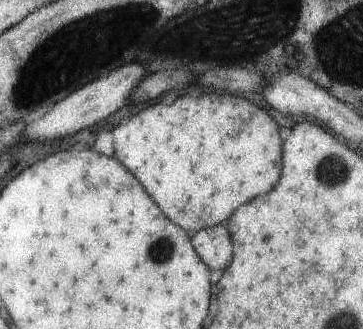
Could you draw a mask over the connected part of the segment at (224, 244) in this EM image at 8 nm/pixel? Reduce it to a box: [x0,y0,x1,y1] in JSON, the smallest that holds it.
[190,225,233,269]

